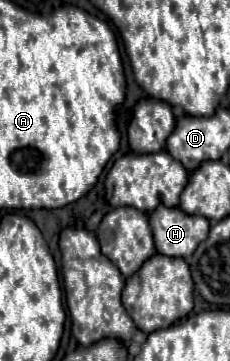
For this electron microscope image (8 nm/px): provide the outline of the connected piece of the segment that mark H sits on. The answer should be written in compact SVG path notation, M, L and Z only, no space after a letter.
M179 207L155 209L149 215L155 249L167 257L187 259L209 235L211 223L201 215L187 215Z

